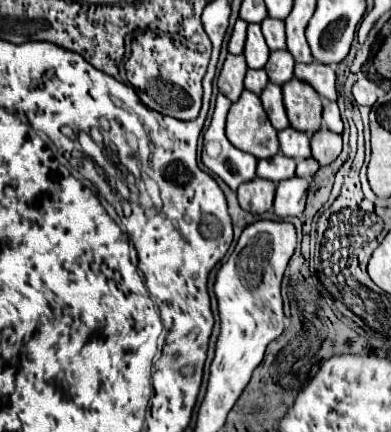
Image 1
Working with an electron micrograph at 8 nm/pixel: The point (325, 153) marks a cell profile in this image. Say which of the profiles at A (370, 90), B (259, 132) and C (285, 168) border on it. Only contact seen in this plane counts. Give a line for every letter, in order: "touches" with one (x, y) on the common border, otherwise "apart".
A: apart
B: apart
C: apart

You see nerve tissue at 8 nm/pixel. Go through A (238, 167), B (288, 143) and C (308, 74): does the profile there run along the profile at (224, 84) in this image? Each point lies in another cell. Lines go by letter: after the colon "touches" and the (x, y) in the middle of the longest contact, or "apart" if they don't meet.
A: touches (226, 97)
B: apart
C: apart

